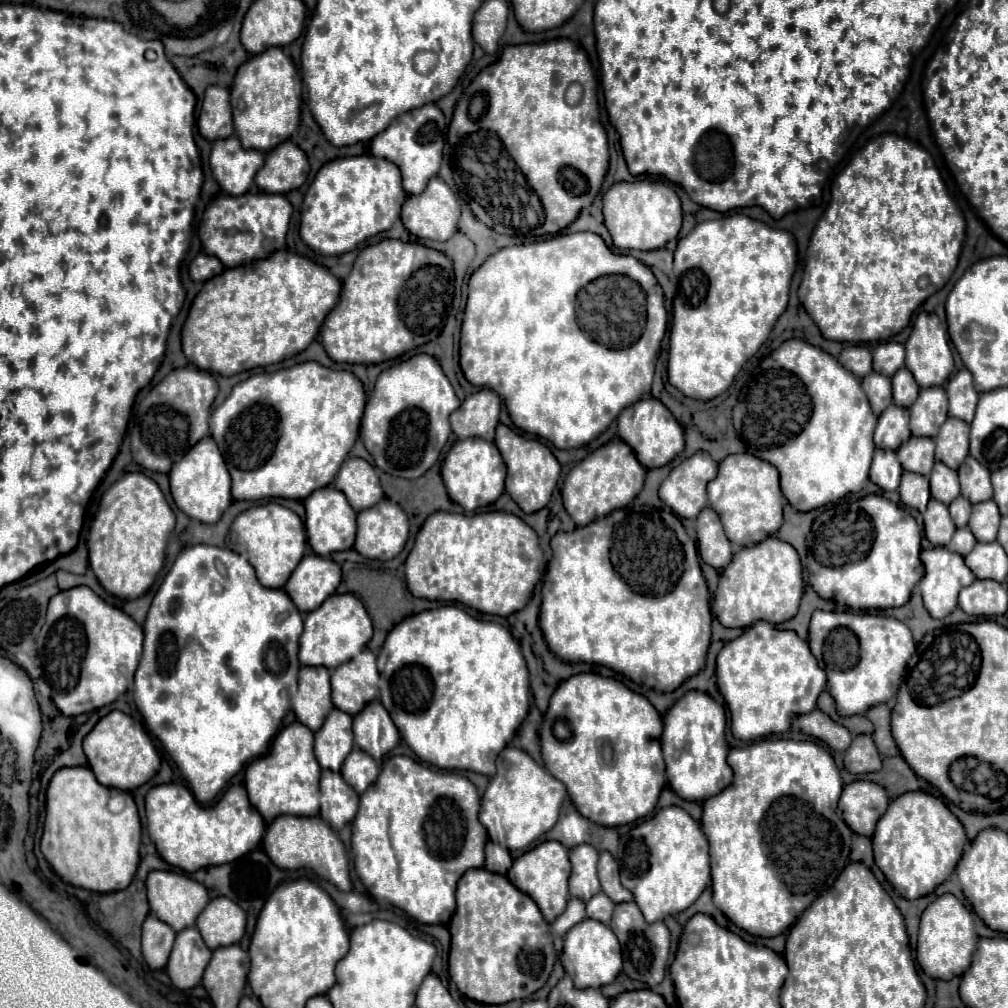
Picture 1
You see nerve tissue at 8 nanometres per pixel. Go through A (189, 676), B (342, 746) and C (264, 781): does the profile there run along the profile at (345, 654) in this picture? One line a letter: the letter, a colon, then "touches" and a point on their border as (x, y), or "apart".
A: touches (298, 641)
B: apart
C: apart

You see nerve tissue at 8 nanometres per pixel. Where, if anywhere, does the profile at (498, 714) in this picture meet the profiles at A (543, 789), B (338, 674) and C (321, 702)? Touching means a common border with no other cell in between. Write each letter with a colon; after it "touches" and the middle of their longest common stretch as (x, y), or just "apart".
A: touches (495, 762)
B: touches (379, 675)
C: apart

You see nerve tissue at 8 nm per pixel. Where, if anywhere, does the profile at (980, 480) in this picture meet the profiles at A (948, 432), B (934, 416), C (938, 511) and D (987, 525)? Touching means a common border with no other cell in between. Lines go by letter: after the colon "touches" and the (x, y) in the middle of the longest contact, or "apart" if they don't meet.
A: touches (962, 462)
B: apart
C: apart
D: touches (983, 501)

